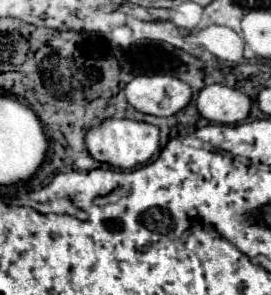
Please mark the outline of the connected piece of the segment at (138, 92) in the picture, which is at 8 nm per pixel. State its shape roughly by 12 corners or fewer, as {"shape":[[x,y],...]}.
{"shape":[[140,75],[124,93],[134,109],[176,115],[192,87],[172,75]]}

